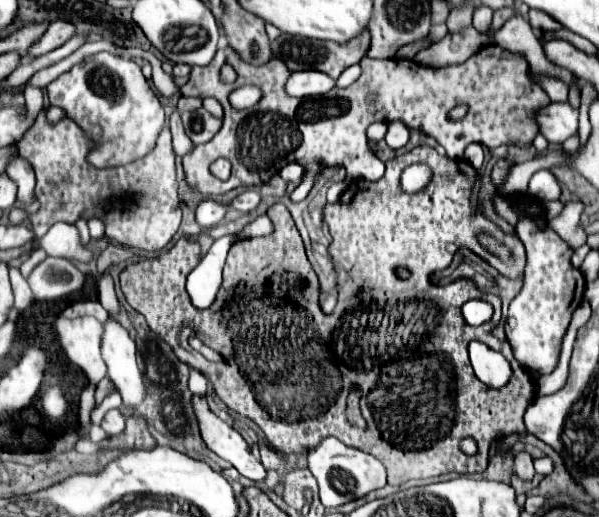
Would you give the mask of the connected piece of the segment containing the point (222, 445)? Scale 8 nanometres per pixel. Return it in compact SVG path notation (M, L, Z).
M193 396L193 406L197 410L197 420L199 420L199 430L201 436L205 440L205 444L223 460L231 462L241 476L249 478L249 480L265 480L267 478L267 470L261 464L259 458L255 458L255 454L251 452L249 444L243 440L243 436L231 428L229 424L225 424L223 420L219 420L209 408L207 408L207 400Z

